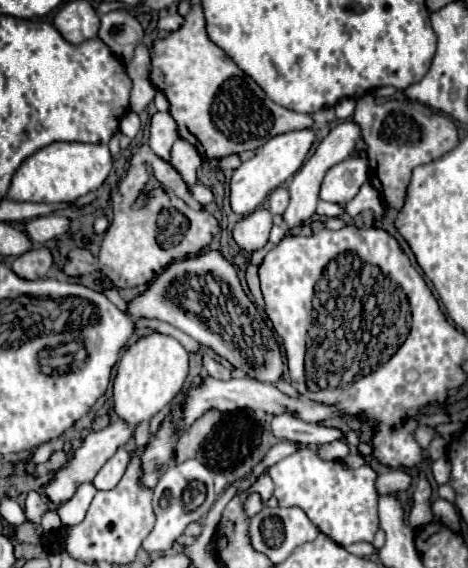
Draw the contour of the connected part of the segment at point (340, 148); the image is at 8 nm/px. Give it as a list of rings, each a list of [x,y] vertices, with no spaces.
[[[346,121],[336,125],[328,137],[318,145],[318,149],[314,151],[314,155],[302,165],[302,169],[292,177],[290,185],[288,185],[288,193],[290,193],[290,205],[286,207],[286,211],[282,213],[282,219],[286,223],[288,229],[298,229],[302,227],[308,219],[312,219],[312,215],[316,213],[316,203],[318,203],[318,191],[320,191],[320,183],[326,175],[326,171],[330,167],[334,167],[336,163],[348,159],[354,153],[356,143],[362,139],[362,131],[354,121]]]

